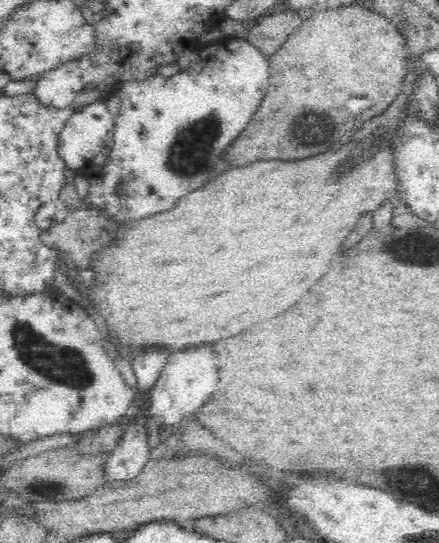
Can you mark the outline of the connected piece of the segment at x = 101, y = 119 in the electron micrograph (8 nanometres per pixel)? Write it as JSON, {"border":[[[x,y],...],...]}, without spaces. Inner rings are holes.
{"border":[[[102,99],[78,109],[65,129],[61,131],[57,147],[59,155],[64,159],[65,165],[77,172],[79,169],[88,170],[101,165],[112,151],[114,140],[115,117],[109,113],[109,109]]]}

